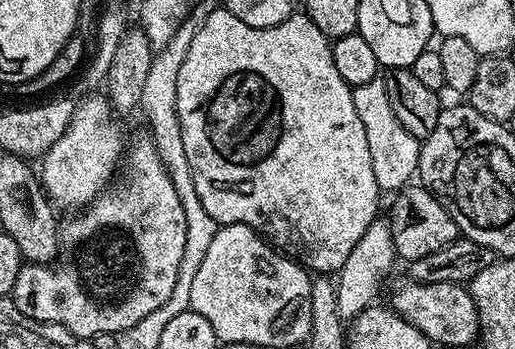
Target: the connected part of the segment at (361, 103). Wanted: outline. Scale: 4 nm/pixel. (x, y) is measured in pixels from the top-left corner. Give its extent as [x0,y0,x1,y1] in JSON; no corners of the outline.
[351,78,421,194]

